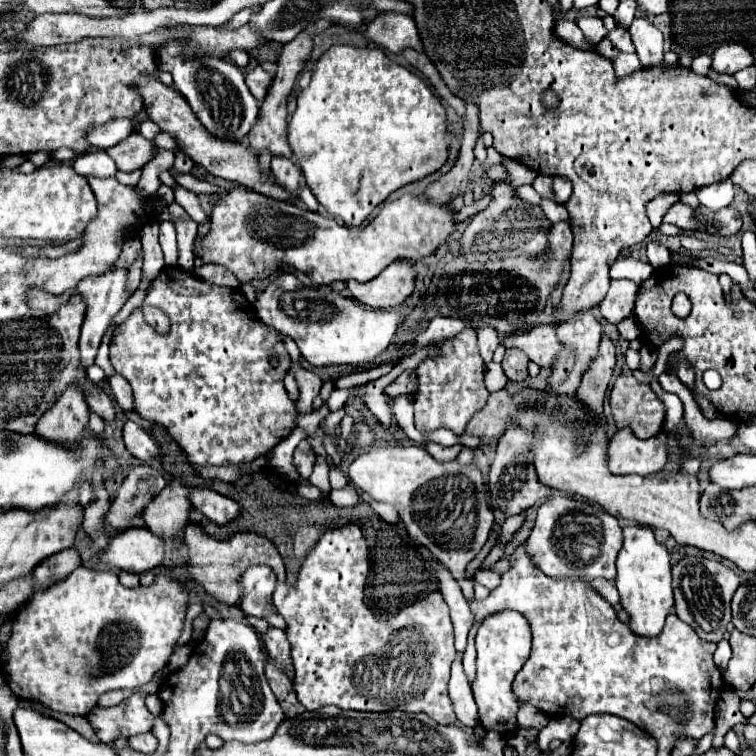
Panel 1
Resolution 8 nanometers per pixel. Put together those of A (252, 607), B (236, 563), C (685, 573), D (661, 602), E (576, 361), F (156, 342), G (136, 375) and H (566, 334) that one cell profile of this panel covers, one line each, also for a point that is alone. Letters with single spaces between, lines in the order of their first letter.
A
B
C
D
E H
F G

